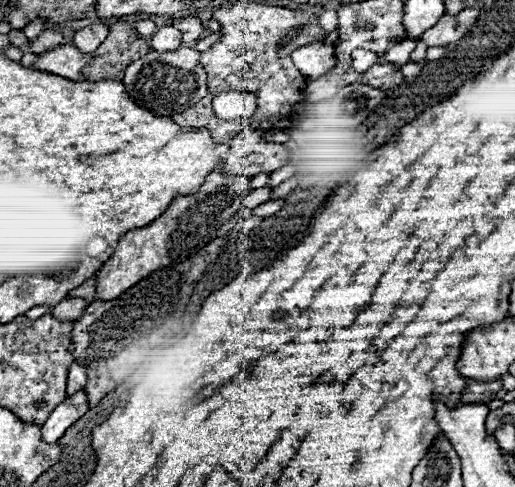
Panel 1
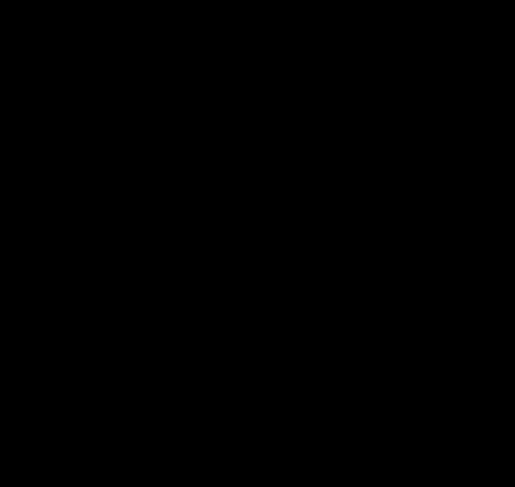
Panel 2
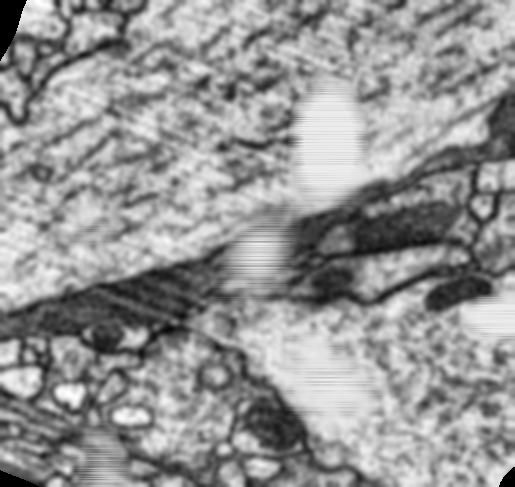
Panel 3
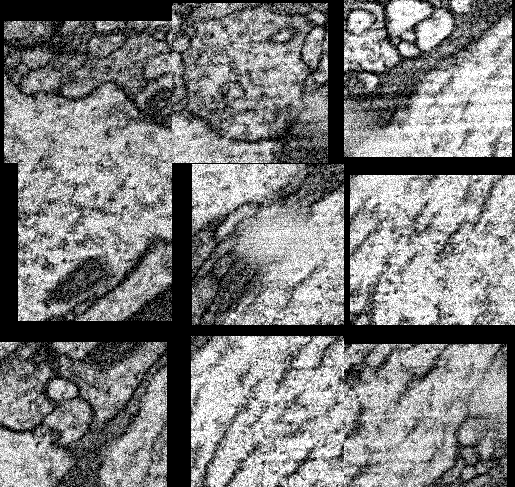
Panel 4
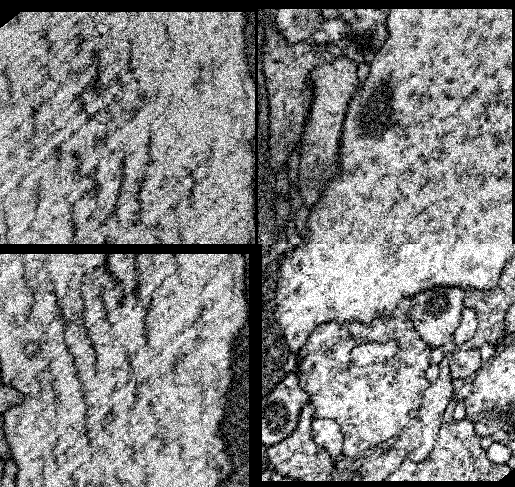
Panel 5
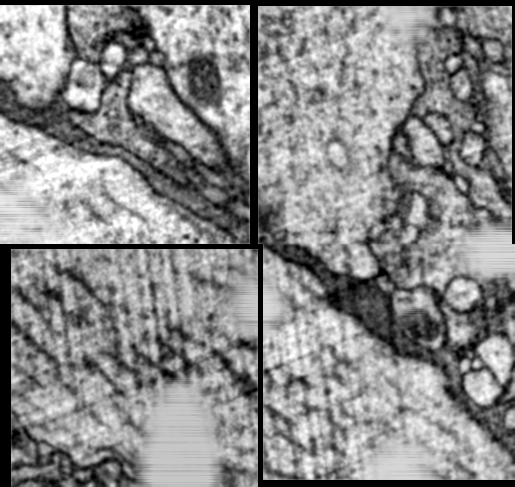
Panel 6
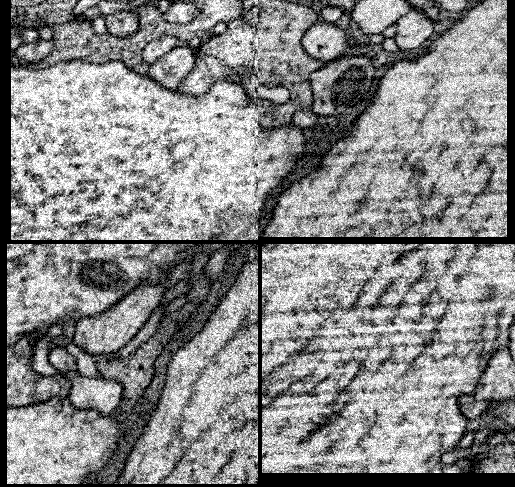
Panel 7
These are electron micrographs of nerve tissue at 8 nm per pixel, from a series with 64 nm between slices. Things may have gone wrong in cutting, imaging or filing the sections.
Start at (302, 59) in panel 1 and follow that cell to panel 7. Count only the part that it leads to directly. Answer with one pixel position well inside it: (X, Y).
(324, 41)

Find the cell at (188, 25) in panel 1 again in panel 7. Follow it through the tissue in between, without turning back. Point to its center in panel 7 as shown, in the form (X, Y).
(180, 12)

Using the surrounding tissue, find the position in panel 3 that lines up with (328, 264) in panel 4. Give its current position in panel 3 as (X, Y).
(220, 204)

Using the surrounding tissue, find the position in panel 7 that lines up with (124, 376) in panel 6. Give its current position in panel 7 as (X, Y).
(378, 382)

